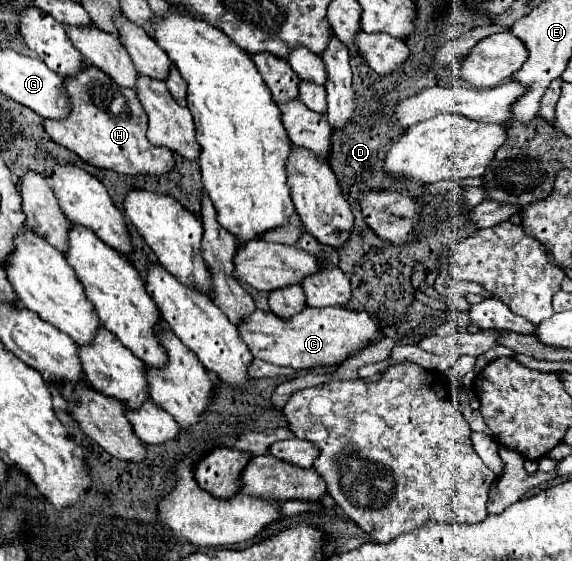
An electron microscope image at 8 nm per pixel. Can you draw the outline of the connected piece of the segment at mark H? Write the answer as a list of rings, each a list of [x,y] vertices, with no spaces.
[[[92,65],[74,81],[66,81],[66,89],[74,105],[70,117],[66,121],[44,121],[44,129],[54,143],[70,149],[88,165],[120,175],[160,177],[174,169],[174,155],[168,149],[150,145],[146,139],[146,113],[134,91],[122,89]]]

